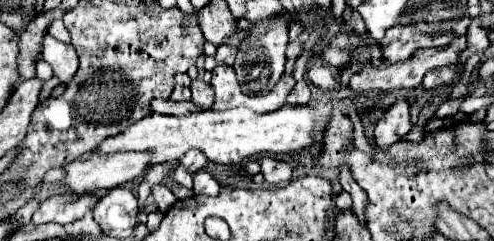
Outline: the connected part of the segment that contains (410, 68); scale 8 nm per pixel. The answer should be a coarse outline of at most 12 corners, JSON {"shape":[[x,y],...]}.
{"shape":[[465,37],[411,59],[369,67],[351,77],[357,95],[413,89],[427,71],[455,63]]}

